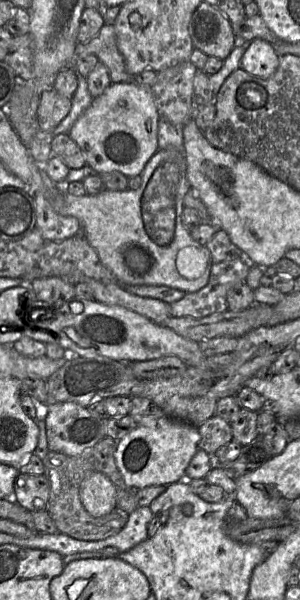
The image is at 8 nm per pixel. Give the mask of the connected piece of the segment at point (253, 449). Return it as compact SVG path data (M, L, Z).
M261 437L242 446L239 456L229 462L220 462L212 456L212 467L223 470L232 479L252 473L272 458Z

